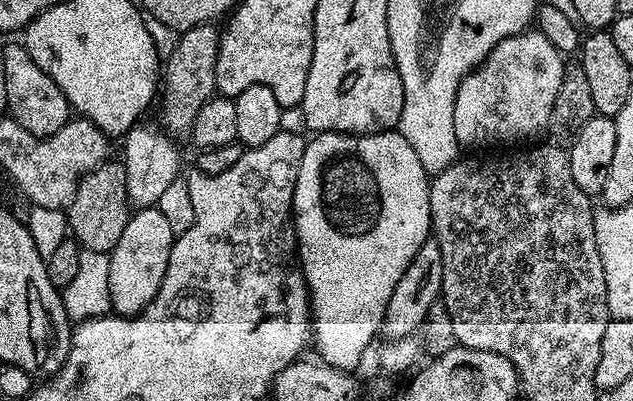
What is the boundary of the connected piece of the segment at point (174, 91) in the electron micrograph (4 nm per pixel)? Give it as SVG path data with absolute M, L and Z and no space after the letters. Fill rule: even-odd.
M216 24L196 25L184 30L177 41L177 46L163 61L163 101L160 124L164 132L174 139L188 138L193 132L195 115L199 115L203 103L207 103L217 93L215 83L215 63L221 42L221 33Z

